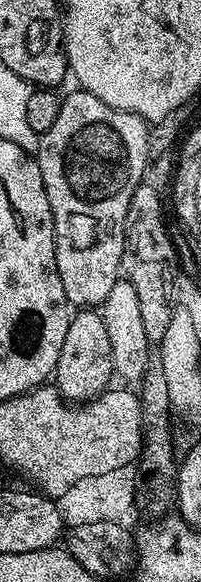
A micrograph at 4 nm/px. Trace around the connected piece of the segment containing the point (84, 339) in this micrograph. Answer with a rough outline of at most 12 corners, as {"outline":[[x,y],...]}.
{"outline":[[71,314],[52,376],[62,398],[89,403],[115,378],[101,314]]}

